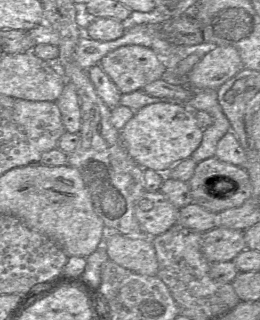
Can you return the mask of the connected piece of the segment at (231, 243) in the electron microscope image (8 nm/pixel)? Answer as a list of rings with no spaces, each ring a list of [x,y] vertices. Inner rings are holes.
[[[216,227],[202,233],[202,252],[209,263],[232,261],[244,249],[244,231]]]

